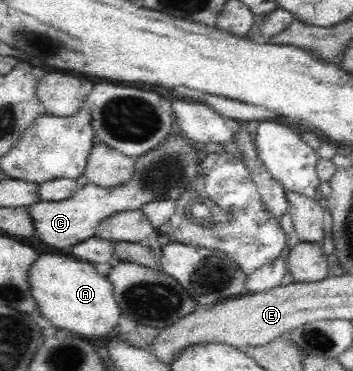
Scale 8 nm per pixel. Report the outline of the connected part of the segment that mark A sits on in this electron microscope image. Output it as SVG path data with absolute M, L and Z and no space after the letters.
M56 254L38 255L28 268L28 285L38 315L56 329L71 330L97 341L100 336L107 338L107 332L119 323L120 308L113 296L112 284L86 261L78 262L76 258L62 258Z

